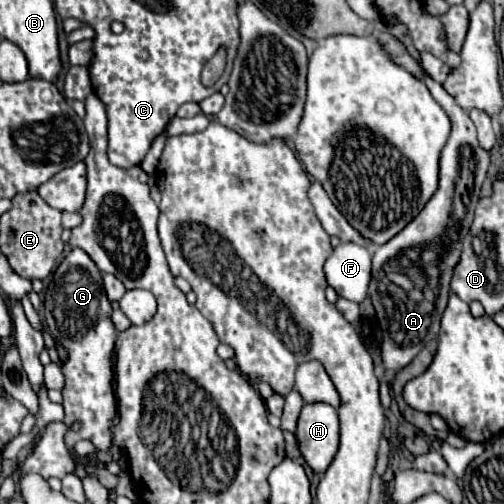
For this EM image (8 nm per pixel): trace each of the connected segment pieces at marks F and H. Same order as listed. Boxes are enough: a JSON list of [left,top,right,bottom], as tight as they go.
[[325,242,371,302],[295,402,339,472]]

